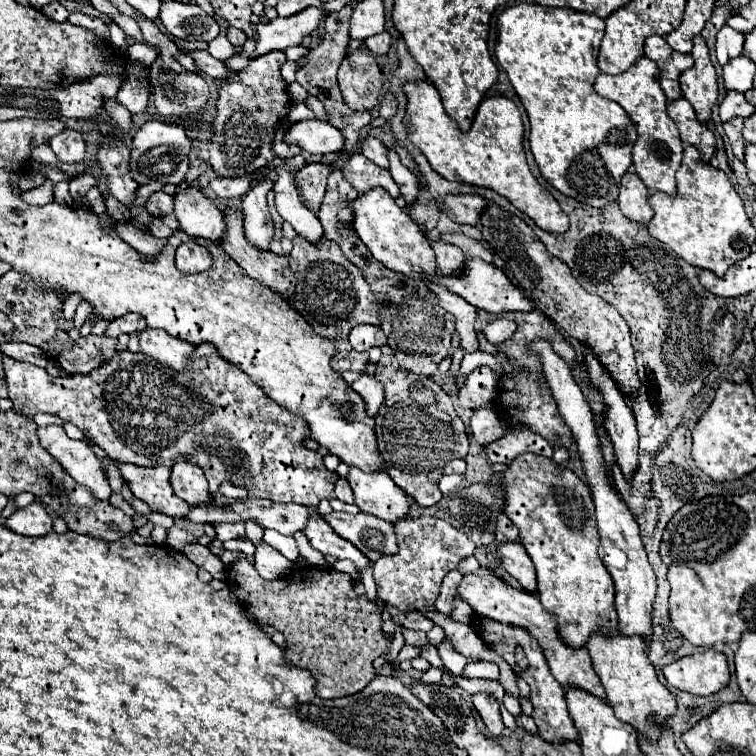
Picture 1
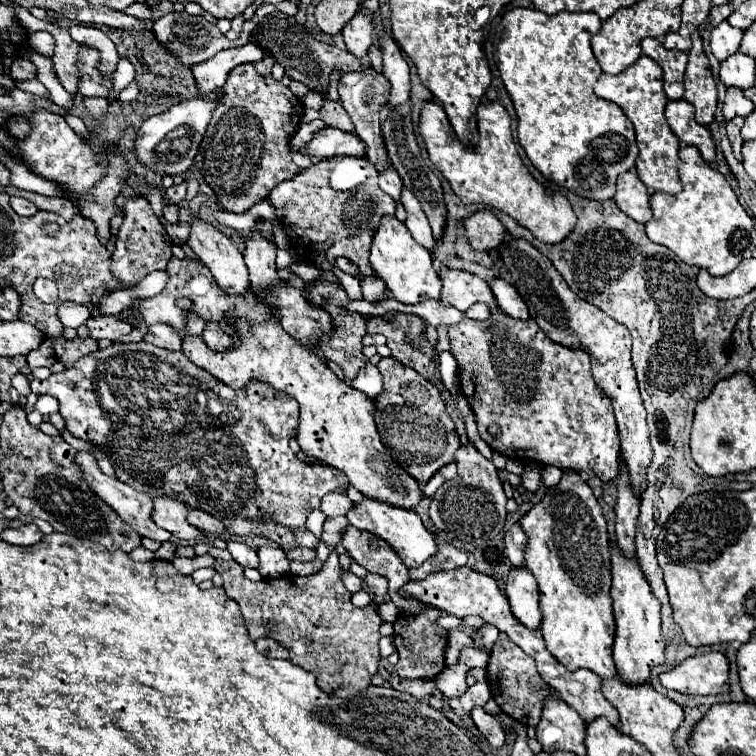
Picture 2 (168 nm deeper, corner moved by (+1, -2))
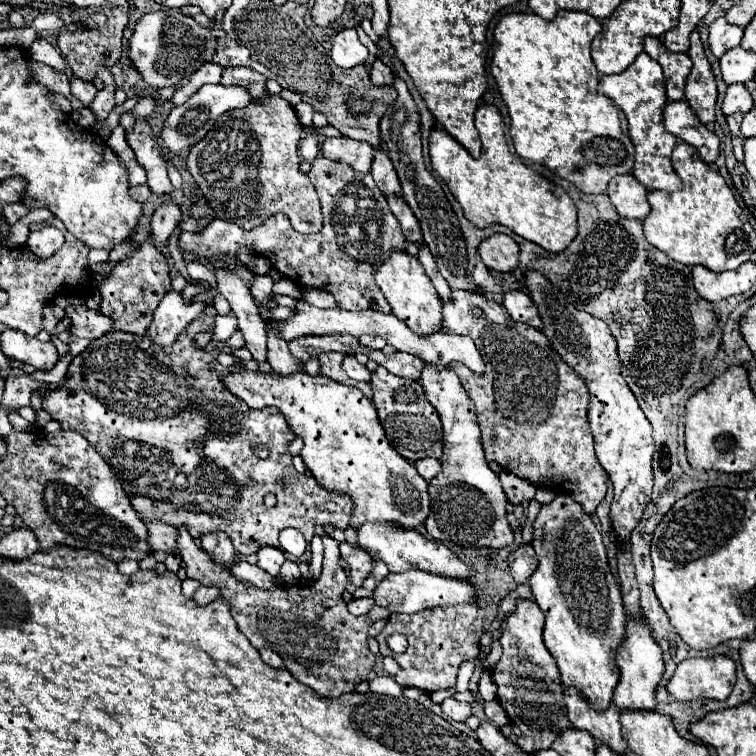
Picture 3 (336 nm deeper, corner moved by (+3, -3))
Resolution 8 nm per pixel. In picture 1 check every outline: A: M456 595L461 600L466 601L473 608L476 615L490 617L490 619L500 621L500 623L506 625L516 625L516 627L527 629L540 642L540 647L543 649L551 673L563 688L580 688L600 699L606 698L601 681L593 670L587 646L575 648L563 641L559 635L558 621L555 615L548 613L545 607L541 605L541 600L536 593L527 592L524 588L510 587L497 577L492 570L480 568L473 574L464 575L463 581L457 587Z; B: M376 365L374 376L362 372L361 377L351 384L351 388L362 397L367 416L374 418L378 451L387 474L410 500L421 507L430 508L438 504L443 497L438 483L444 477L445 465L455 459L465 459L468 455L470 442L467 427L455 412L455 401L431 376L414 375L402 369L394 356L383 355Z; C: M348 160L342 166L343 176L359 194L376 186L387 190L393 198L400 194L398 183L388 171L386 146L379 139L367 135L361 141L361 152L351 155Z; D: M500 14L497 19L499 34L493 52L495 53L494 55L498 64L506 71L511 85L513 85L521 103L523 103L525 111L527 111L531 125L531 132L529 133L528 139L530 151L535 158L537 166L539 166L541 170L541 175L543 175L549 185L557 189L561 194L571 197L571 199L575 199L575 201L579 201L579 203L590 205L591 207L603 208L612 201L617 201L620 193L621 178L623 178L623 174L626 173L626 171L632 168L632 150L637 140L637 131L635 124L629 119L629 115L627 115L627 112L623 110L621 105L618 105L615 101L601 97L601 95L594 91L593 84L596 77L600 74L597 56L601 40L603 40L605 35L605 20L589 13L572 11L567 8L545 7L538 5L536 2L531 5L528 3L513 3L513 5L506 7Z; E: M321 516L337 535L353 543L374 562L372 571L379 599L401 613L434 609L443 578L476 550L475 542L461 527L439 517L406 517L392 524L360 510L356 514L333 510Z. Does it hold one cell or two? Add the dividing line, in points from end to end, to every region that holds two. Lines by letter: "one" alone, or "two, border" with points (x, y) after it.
A: one
B: two, border (374, 375), (374, 378), (382, 385), (384, 396), (384, 400), (374, 417)
C: two, border (360, 153), (374, 162), (387, 169)
D: one
E: two, border (393, 524), (397, 548), (393, 553), (383, 554), (374, 562)

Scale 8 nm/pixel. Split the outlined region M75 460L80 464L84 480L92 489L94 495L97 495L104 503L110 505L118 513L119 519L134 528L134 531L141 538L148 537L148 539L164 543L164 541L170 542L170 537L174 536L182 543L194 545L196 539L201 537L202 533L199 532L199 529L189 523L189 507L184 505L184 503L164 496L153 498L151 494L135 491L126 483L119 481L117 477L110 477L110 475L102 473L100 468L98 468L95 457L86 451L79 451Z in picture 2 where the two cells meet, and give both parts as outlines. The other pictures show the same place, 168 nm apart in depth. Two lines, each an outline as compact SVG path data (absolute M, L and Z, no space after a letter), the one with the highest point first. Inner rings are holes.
M79 451L75 460L80 464L84 480L88 483L90 489L92 489L94 495L97 495L104 503L110 505L110 507L118 513L119 519L122 519L122 522L134 528L134 531L136 531L141 538L148 537L148 539L159 541L160 543L164 543L164 541L170 542L170 537L173 535L165 531L165 529L158 527L153 521L154 502L151 494L135 491L135 489L126 485L126 483L119 481L117 477L105 475L100 471L100 468L98 468L95 457L86 451Z
M164 496L153 498L153 502L154 523L161 529L170 532L182 543L194 545L202 533L189 523L189 507L180 501Z

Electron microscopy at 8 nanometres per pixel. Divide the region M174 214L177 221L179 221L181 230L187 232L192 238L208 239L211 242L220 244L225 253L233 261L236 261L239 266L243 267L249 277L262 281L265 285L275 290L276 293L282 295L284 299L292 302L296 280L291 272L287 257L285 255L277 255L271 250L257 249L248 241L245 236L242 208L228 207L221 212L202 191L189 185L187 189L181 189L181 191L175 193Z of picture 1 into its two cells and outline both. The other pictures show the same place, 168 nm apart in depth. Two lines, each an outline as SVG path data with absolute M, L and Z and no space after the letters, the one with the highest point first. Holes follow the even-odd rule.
M188 186L174 195L174 214L181 230L192 238L220 244L225 234L222 212L197 187Z
M228 207L222 211L225 223L225 234L220 241L221 248L233 259L237 264L243 267L245 273L248 273L249 277L262 281L265 285L271 287L276 293L282 295L284 299L292 302L294 297L296 280L294 274L291 272L289 262L285 255L277 255L271 250L257 249L248 241L245 236L244 230L244 216L242 208Z

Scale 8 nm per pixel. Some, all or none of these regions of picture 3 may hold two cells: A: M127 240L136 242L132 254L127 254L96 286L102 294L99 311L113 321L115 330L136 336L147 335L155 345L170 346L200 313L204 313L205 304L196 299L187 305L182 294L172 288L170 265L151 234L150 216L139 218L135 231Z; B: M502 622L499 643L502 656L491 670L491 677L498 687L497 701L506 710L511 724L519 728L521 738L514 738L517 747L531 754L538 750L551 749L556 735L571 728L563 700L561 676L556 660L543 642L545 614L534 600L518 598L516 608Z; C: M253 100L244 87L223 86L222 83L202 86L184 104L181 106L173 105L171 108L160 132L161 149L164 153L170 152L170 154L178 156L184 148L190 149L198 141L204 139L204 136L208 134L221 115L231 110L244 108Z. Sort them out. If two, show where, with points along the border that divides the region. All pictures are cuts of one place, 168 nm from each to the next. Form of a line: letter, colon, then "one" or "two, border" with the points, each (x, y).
A: two, border (172, 289), (161, 298), (155, 307), (151, 322), (145, 331), (146, 334)
B: one
C: one

